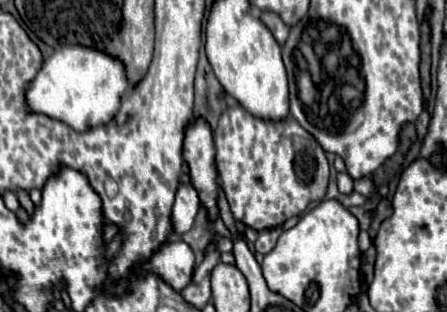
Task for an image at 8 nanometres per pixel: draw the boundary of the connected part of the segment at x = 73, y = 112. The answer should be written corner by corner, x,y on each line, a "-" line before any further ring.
65,45
43,61
41,71
29,87
29,109
59,119
75,131
87,131
119,119
121,97
127,91
129,79
121,59
93,47

